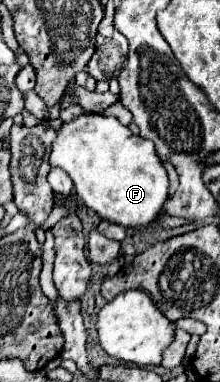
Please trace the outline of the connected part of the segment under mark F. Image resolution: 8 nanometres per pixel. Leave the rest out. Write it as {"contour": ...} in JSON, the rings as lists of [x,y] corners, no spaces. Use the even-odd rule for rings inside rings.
{"contour":[[[90,112],[64,124],[52,144],[50,164],[60,166],[72,178],[74,190],[86,208],[124,228],[140,230],[150,226],[168,200],[168,174],[154,144],[134,136],[116,118]]]}

